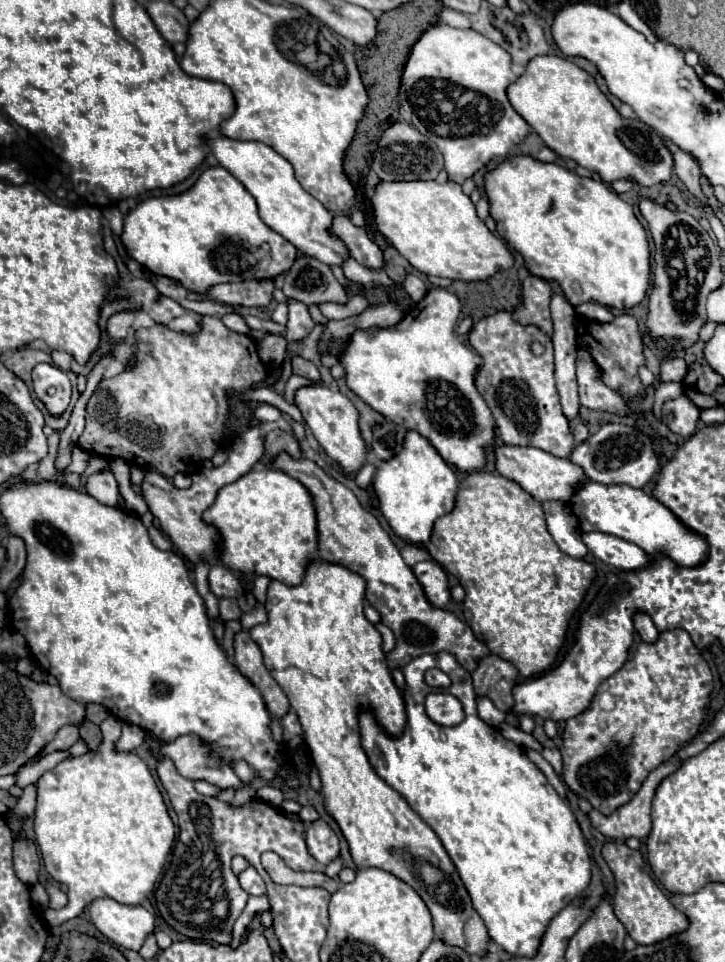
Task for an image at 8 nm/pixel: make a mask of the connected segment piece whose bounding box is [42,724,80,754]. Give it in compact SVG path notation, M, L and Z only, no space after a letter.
M68 724L68 726L62 726L56 734L56 738L42 750L42 754L48 754L52 750L60 750L60 748L70 748L76 740L80 738L80 732L78 732L78 726L76 724Z

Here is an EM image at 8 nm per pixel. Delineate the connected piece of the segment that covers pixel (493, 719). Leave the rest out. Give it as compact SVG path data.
M480 696L478 698L478 716L488 722L490 726L498 726L500 722L505 721L505 714L501 711L497 711L496 706L486 696Z

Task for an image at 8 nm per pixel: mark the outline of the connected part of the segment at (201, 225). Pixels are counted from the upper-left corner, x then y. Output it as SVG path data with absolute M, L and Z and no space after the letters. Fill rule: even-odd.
M222 166L206 168L196 180L196 184L182 194L150 196L142 200L124 216L124 230L120 234L120 242L126 254L144 268L148 268L152 274L172 278L198 294L204 294L210 286L220 282L276 278L280 272L288 270L298 256L294 244L290 244L286 238L276 234L260 220L254 198Z

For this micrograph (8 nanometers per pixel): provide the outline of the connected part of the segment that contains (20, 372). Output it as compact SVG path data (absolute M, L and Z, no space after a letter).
M18 348L18 350L14 350L14 352L4 360L4 364L6 364L16 376L20 376L30 390L32 390L30 370L34 368L34 364L40 364L40 362L52 362L52 356L46 354L46 352L38 352L38 350Z

